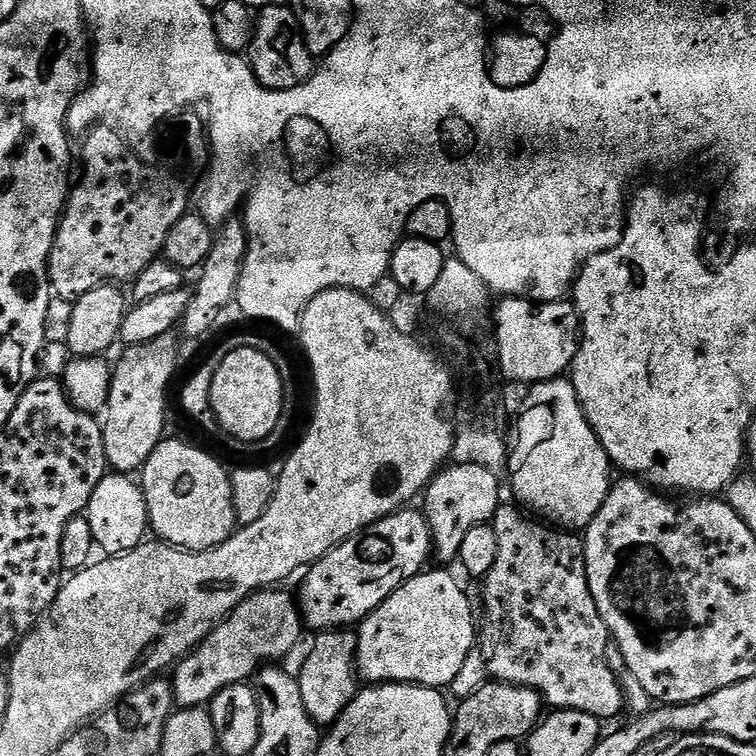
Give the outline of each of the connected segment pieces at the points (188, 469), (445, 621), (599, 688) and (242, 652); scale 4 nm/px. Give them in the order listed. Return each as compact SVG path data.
M165 438L144 463L143 476L148 522L163 543L190 552L205 552L229 540L236 531L230 472L210 453L180 440Z
M425 570L360 621L355 637L356 670L361 681L372 686L421 684L444 690L477 647L478 624L472 621L472 604L459 582L448 572Z
M508 502L501 503L490 521L494 534L498 534L498 559L494 561L494 566L490 566L490 570L482 578L485 604L484 624L482 620L482 653L488 665L488 676L493 681L501 684L517 684L523 688L533 688L540 696L541 701L545 705L552 704L548 706L553 709L569 708L570 710L578 710L595 716L601 722L607 722L611 716L616 716L623 710L624 692L620 689L618 675L610 670L609 663L606 662L604 645L609 642L610 637L606 622L602 622L602 614L598 614L598 606L590 594L590 586L586 578L583 539L571 531L549 526L536 518L529 518L519 507L516 508L511 508Z
M261 590L247 596L229 616L217 624L216 629L196 645L187 656L175 665L174 700L182 708L202 708L211 704L214 694L231 684L251 681L265 662L280 662L280 659L300 640L302 617L295 599L292 600L284 590Z

